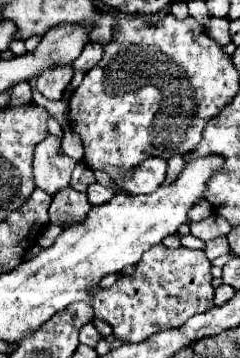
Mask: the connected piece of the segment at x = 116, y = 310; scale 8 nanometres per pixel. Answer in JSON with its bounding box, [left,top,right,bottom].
[88,244,214,342]

